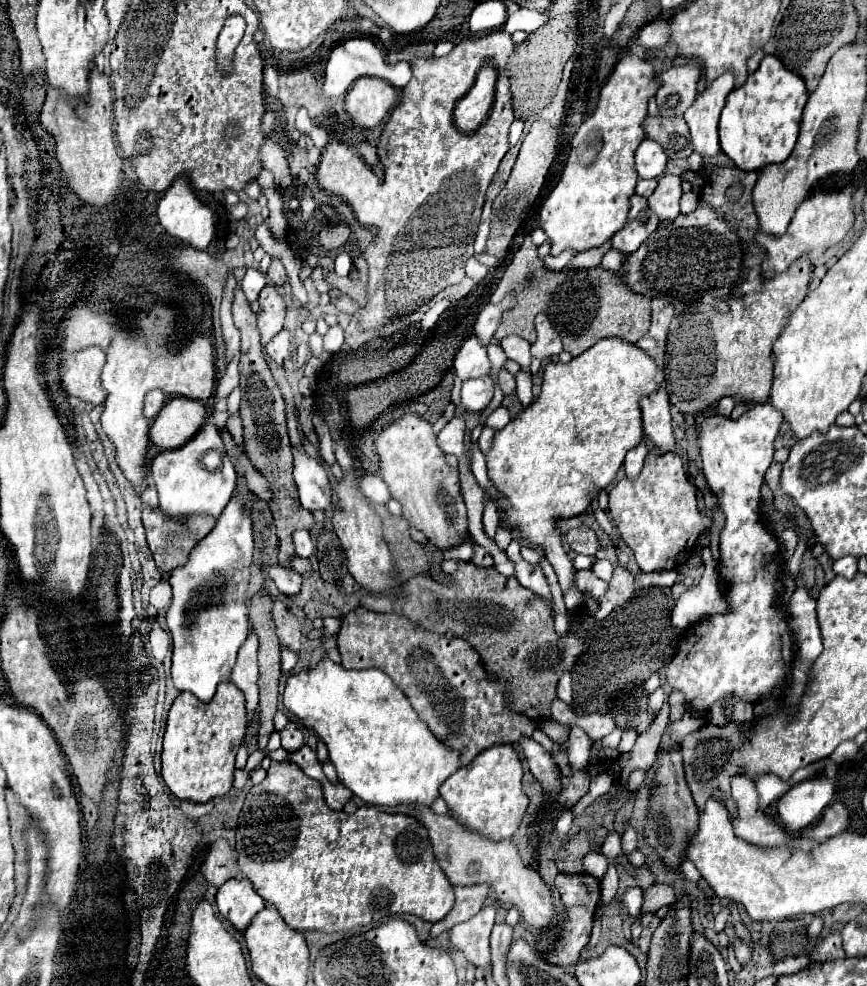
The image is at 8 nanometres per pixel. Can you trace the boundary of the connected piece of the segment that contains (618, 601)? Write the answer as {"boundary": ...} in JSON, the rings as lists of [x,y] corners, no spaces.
{"boundary":[[[617,565],[613,569],[613,577],[609,579],[607,585],[609,585],[607,593],[597,599],[599,607],[591,615],[595,621],[603,621],[605,617],[609,617],[611,611],[615,611],[617,607],[625,605],[633,597],[633,593],[635,593],[635,579],[633,579],[633,575],[625,567],[621,567],[621,565]]]}

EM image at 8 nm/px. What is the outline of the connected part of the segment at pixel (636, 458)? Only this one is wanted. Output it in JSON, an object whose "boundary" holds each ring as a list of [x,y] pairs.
{"boundary":[[[643,437],[643,441],[637,447],[633,447],[633,451],[627,453],[627,457],[625,457],[625,473],[627,473],[627,477],[635,477],[641,471],[641,465],[643,465],[643,459],[645,459],[647,451],[649,451],[647,439]]]}

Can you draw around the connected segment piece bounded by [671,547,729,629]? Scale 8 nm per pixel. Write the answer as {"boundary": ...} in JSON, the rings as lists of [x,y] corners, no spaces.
{"boundary":[[[708,547],[702,550],[705,575],[701,577],[699,585],[685,591],[671,613],[671,623],[679,629],[687,629],[697,623],[703,615],[717,615],[729,611],[729,605],[723,593],[717,587],[717,559],[713,557]]]}

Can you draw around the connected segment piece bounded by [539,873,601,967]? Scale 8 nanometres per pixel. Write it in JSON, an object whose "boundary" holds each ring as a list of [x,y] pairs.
{"boundary":[[[559,873],[555,879],[555,887],[559,889],[561,903],[563,903],[563,933],[559,935],[553,949],[539,953],[539,955],[551,965],[569,967],[579,961],[583,947],[589,943],[591,929],[593,929],[593,915],[595,915],[595,907],[597,907],[597,901],[601,895],[601,887],[599,887],[599,881],[587,873],[579,873],[579,875]]]}

